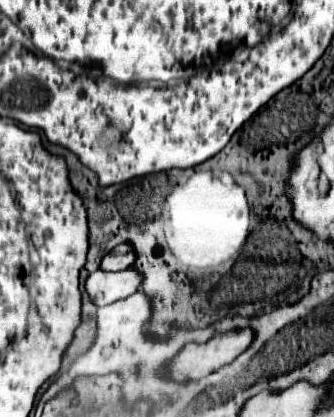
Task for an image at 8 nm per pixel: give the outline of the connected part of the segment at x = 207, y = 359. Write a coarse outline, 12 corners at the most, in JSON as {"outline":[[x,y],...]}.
{"outline":[[251,330],[187,344],[169,364],[177,380],[229,364],[253,342]]}

